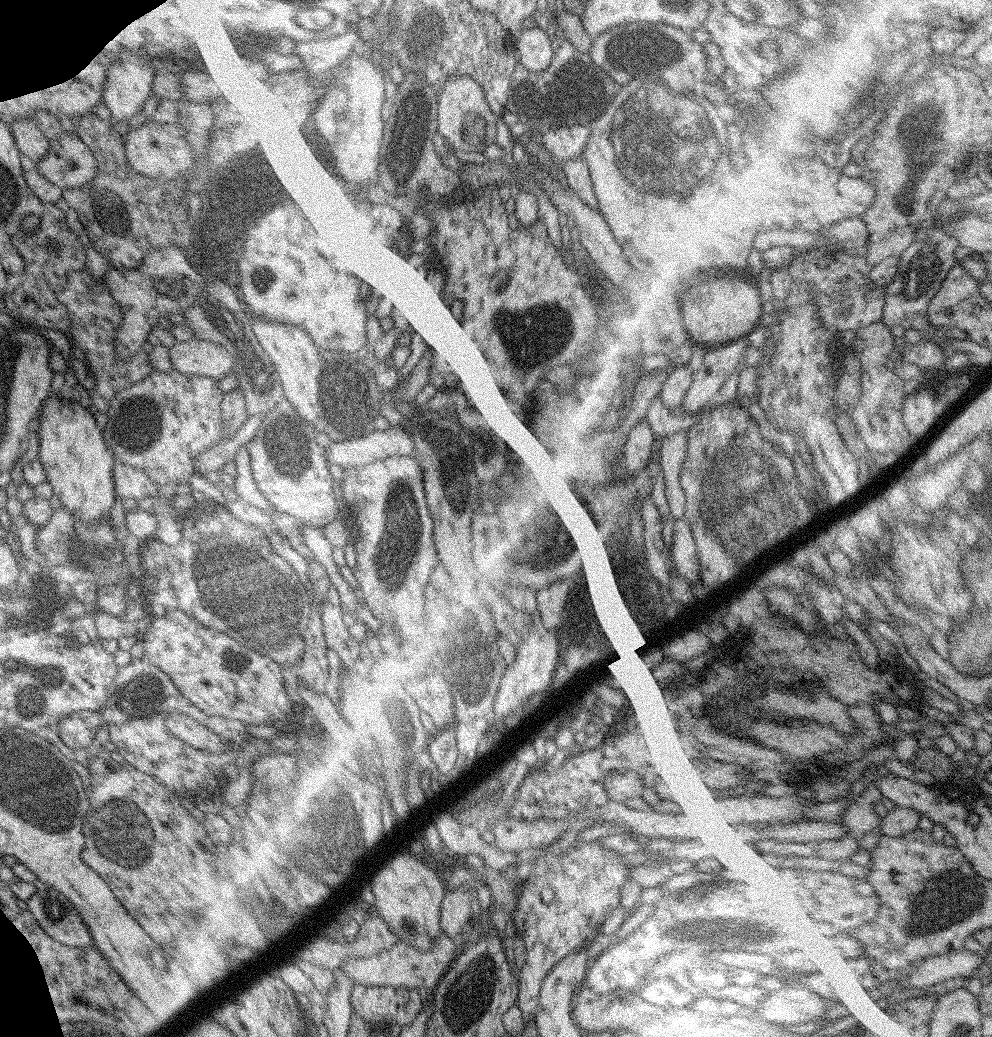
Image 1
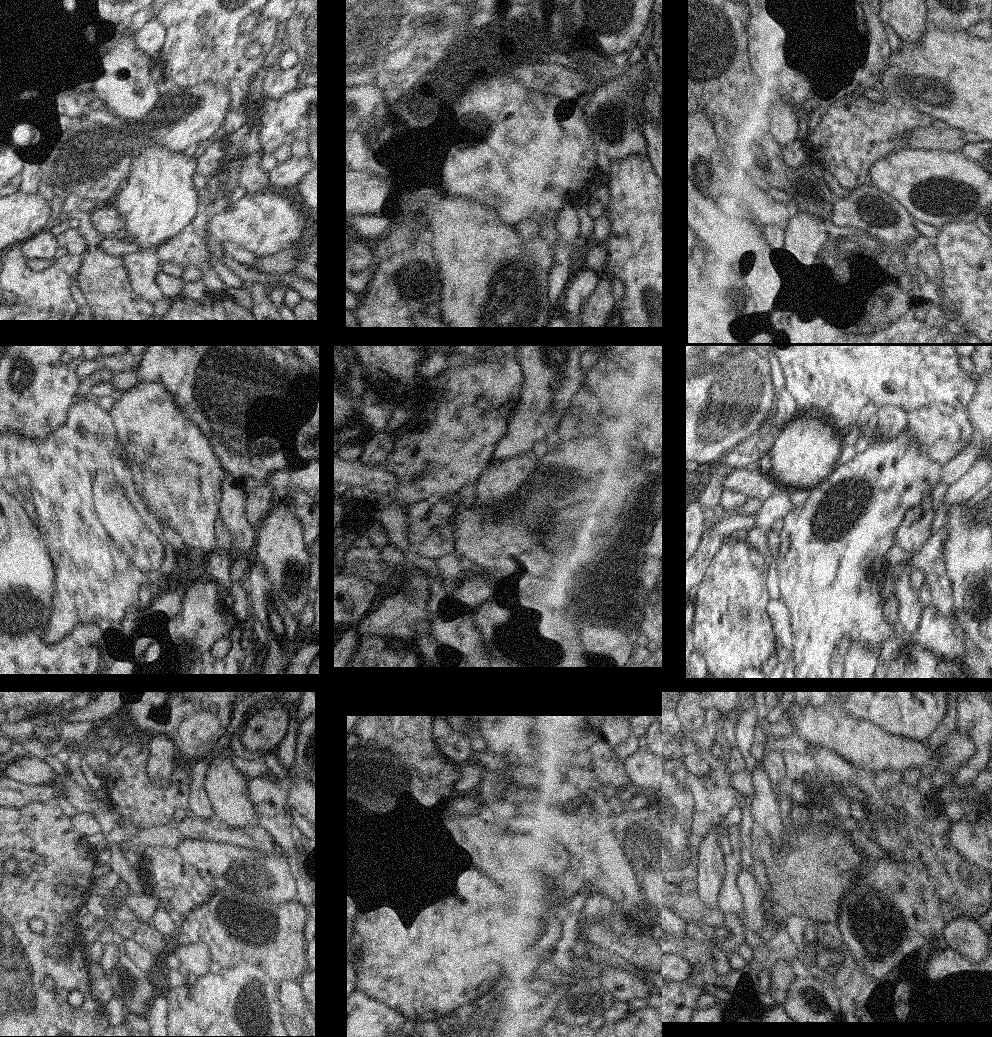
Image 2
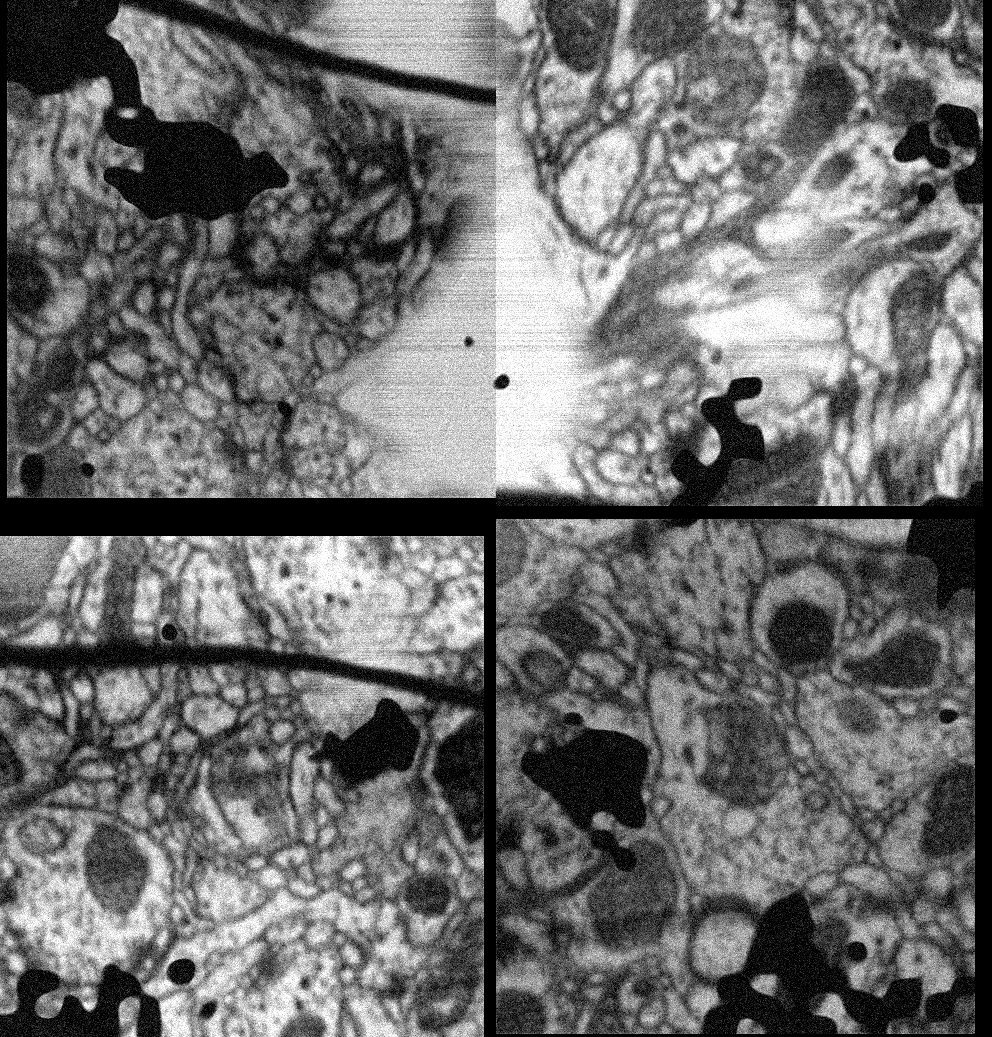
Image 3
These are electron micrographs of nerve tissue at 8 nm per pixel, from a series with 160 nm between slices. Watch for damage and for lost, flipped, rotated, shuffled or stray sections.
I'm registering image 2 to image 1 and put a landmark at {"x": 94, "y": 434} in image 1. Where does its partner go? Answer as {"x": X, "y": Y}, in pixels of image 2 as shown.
{"x": 178, "y": 213}

